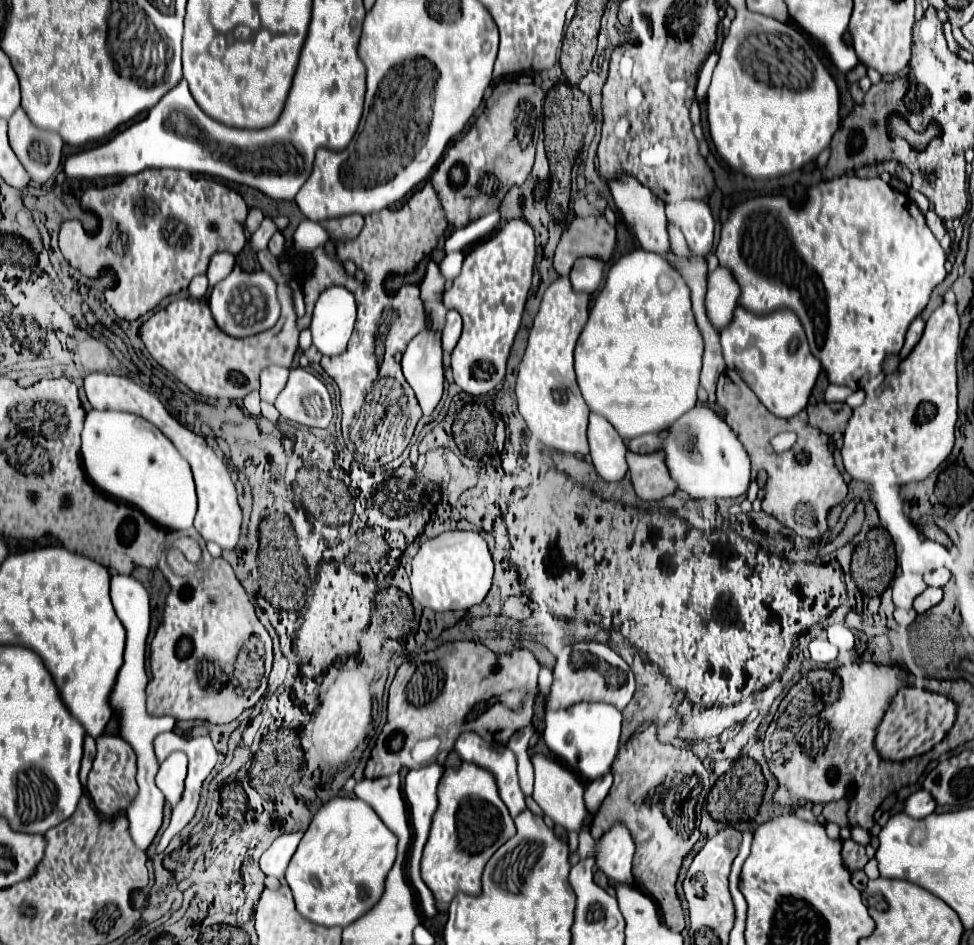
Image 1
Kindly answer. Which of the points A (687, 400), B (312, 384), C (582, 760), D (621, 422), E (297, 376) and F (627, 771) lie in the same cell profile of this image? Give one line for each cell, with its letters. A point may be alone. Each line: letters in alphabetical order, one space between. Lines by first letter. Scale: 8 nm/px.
A D
B E
C
F

